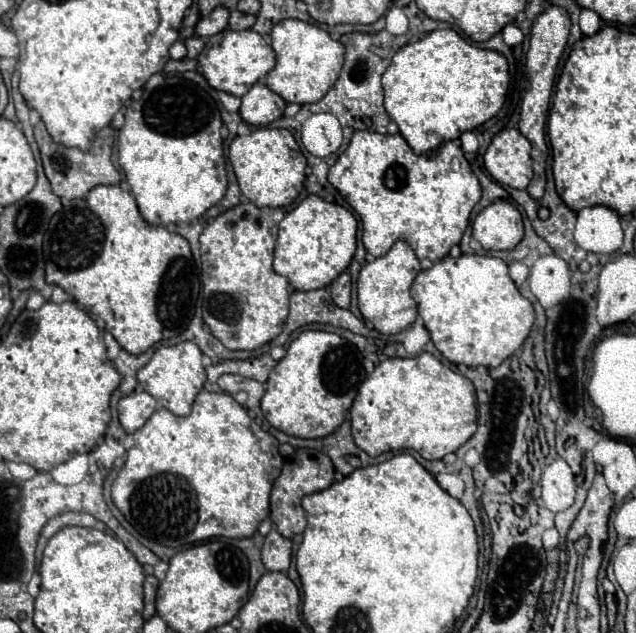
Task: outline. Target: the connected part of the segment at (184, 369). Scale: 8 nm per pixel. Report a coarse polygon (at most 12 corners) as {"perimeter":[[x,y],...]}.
{"perimeter":[[195,342],[161,346],[137,380],[187,416],[205,384]]}

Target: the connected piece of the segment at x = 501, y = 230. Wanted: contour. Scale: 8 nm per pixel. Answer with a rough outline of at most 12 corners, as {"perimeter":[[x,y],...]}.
{"perimeter":[[495,200],[475,216],[485,250],[513,250],[523,238],[519,210]]}

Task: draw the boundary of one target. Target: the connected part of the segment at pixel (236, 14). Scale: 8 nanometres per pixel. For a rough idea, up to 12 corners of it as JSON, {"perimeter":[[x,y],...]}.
{"perimeter":[[239,10],[229,12],[225,30],[247,30],[255,24],[255,16]]}

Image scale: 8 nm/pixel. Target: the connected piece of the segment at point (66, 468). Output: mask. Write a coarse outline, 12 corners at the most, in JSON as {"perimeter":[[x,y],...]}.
{"perimeter":[[87,454],[51,470],[59,484],[79,484],[87,474]]}

